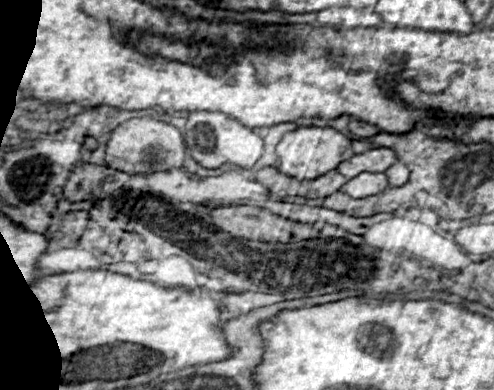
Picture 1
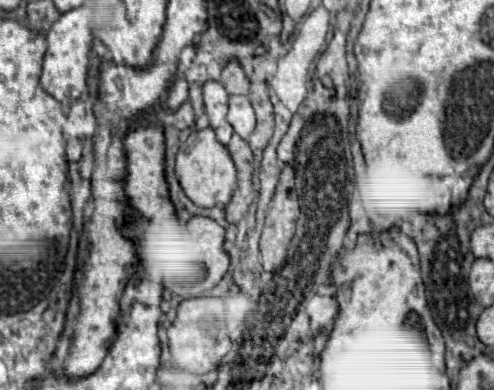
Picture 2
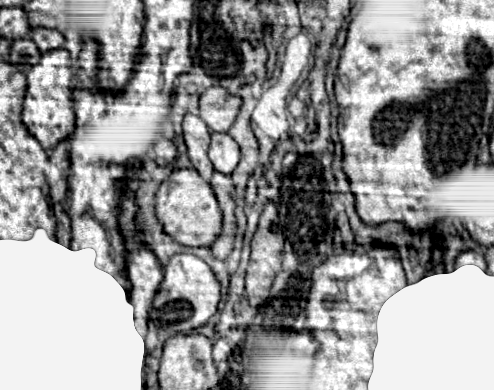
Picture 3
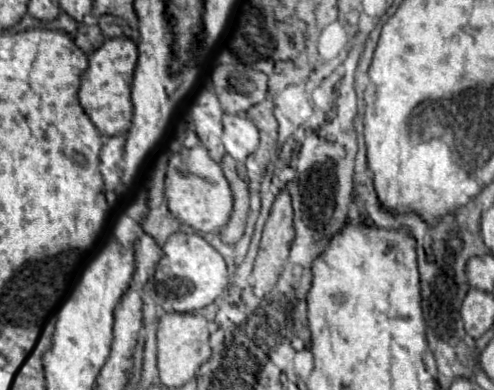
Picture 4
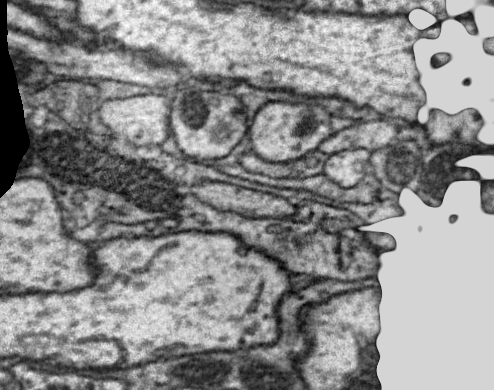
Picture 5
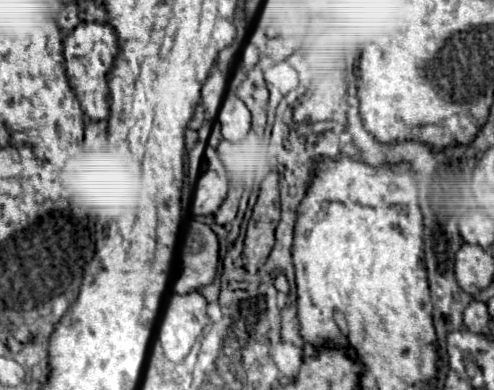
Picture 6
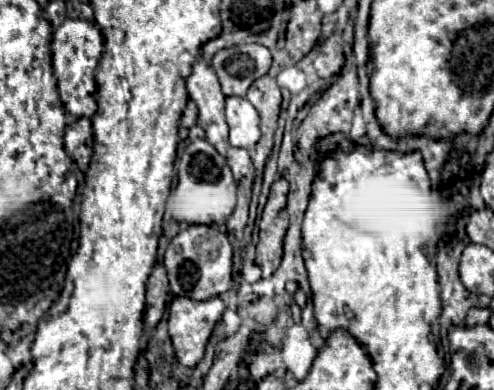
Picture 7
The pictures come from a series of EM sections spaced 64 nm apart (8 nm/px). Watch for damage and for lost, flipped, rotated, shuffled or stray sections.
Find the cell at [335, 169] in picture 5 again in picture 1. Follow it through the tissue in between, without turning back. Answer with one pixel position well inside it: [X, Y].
[369, 184]

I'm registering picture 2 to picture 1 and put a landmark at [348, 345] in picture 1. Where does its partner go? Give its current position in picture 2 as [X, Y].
[401, 133]

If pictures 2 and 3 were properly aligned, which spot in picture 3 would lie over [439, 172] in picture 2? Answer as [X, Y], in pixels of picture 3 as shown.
[422, 201]

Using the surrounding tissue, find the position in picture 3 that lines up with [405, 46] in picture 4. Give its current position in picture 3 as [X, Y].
[371, 45]

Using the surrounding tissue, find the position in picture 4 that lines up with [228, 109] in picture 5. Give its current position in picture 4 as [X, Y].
[174, 253]

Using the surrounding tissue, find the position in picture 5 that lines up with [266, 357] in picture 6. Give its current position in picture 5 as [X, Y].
[103, 205]

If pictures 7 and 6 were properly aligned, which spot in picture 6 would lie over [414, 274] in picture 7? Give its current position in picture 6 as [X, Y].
[405, 271]

